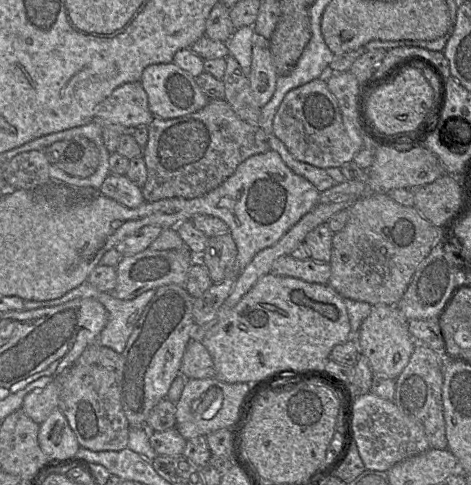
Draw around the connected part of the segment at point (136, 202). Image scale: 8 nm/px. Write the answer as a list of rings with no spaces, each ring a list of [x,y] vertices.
[[[109,174],[98,192],[128,208],[137,208],[144,203],[142,189],[126,175]]]

